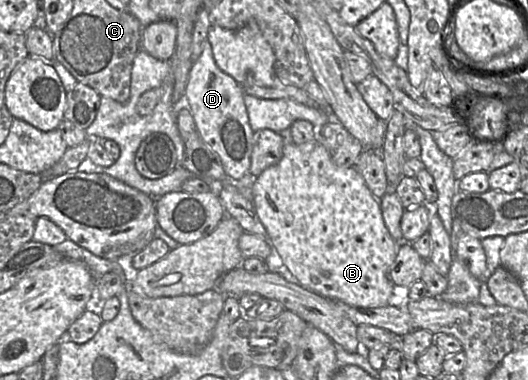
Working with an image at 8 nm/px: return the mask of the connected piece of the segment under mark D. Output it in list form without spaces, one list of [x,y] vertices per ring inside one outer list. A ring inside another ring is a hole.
[[[208,40],[203,43],[203,50],[198,59],[192,63],[184,96],[186,99],[185,108],[189,108],[195,127],[202,140],[219,156],[226,177],[233,182],[240,180],[249,173],[253,154],[254,131],[249,124],[248,113],[240,84],[217,66]]]

